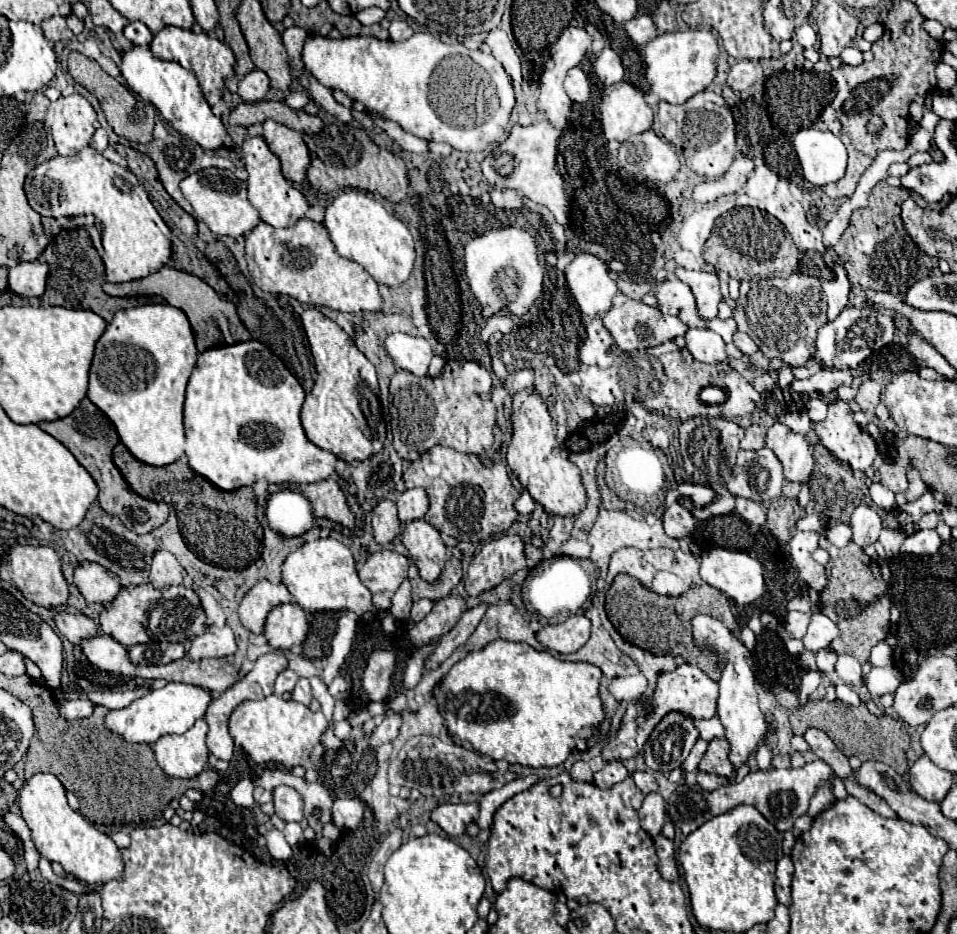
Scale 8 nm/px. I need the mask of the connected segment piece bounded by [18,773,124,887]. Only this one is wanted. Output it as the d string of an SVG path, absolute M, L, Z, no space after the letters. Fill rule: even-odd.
M38 773L28 783L24 783L18 795L20 811L28 827L32 829L32 837L36 849L48 861L60 863L66 873L74 875L78 881L94 887L102 887L108 881L116 881L124 877L124 861L122 853L112 841L110 835L96 829L84 815L68 807L64 785L52 773Z

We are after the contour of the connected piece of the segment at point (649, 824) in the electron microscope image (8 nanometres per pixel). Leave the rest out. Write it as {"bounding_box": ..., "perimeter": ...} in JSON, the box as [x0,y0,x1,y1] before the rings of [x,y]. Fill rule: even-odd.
{"bounding_box":[638,793,666,837],"perimeter":[[[648,793],[638,815],[644,831],[648,831],[652,837],[660,835],[660,829],[666,822],[666,803],[660,793]]]}

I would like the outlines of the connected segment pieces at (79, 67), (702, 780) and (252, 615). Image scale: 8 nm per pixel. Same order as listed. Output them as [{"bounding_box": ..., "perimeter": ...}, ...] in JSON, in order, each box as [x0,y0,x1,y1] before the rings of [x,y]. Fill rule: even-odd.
[{"bounding_box":[68,51,156,143],"perimeter":[[[72,51],[68,57],[68,71],[76,83],[80,83],[92,95],[96,95],[96,99],[100,101],[100,107],[106,115],[106,121],[114,129],[116,135],[126,137],[128,141],[138,141],[138,143],[150,143],[153,140],[156,115],[132,115],[132,111],[136,107],[136,97],[122,83],[118,83],[114,77],[110,77],[96,61],[84,57],[82,53]]]},{"bounding_box":[696,769,728,791],"perimeter":[[[700,769],[696,771],[698,775],[696,775],[696,779],[698,779],[698,785],[702,787],[702,789],[706,789],[706,791],[716,791],[718,787],[722,787],[722,785],[726,785],[728,783],[728,779],[724,779],[724,777],[720,777],[720,779],[716,779],[716,775],[714,773],[700,773]]]},{"bounding_box":[238,581,293,633],"perimeter":[[[258,581],[242,599],[240,607],[238,607],[238,615],[244,623],[244,627],[248,627],[254,633],[262,633],[264,629],[264,619],[268,615],[268,611],[276,605],[286,604],[293,601],[292,595],[288,593],[288,589],[280,583],[274,585],[270,581]]]}]

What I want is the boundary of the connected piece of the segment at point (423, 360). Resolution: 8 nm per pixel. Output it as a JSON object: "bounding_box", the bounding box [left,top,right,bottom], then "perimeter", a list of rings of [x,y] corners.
{"bounding_box":[386,333,434,377],"perimeter":[[[392,333],[386,337],[386,351],[398,369],[410,371],[418,377],[428,375],[428,367],[434,355],[426,339],[410,337],[406,333]]]}

